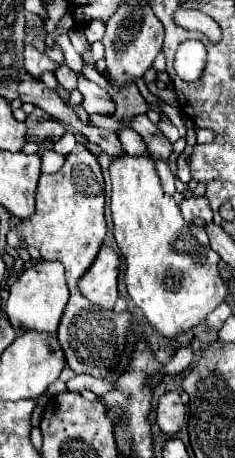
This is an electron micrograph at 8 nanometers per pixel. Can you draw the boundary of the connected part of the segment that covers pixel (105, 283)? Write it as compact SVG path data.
M101 246L99 256L95 258L89 272L79 280L81 294L101 308L113 308L117 302L117 276L119 276L119 254Z

